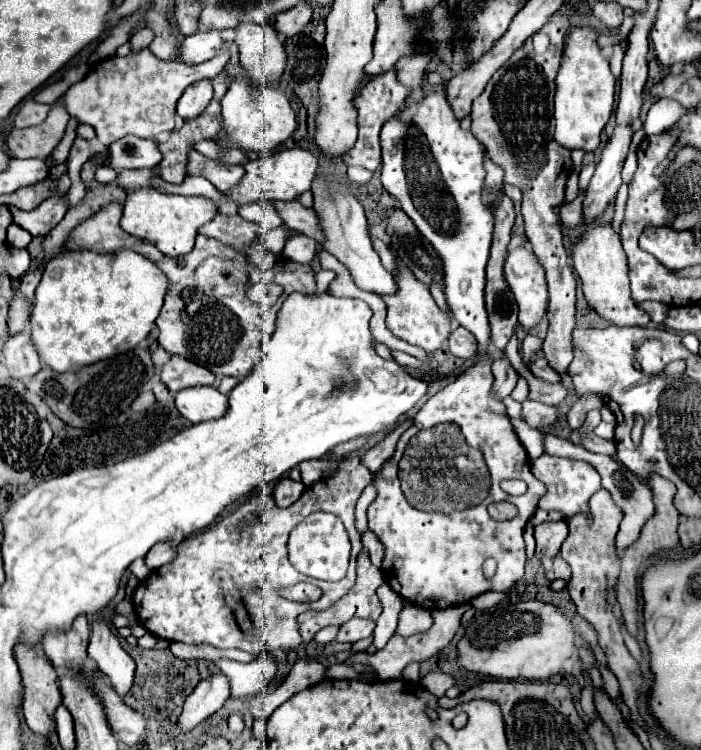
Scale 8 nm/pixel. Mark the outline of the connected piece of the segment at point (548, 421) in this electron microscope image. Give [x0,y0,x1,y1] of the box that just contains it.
[522,399,558,429]

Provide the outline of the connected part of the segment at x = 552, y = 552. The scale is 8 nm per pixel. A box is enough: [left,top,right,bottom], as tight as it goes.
[534,521,568,557]

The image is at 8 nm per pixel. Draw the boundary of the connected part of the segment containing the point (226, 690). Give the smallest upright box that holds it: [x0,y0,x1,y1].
[178,673,230,731]

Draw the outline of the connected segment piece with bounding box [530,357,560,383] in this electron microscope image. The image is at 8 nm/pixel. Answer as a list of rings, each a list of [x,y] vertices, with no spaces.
[[[544,357],[536,359],[532,365],[530,365],[530,371],[542,379],[542,381],[548,381],[548,383],[558,383],[560,381],[560,375],[556,375],[556,371],[548,365],[548,361]]]

